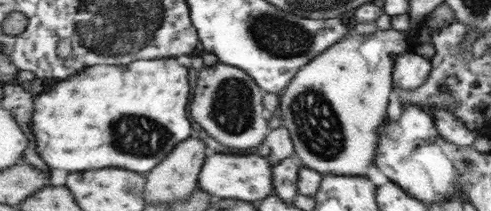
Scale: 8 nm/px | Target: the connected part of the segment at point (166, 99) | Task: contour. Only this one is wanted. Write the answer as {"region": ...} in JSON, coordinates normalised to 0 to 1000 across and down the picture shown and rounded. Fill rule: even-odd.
{"region":[[[320,275],[316,284],[279,284],[261,308],[193,308],[177,318],[167,346],[153,351],[136,374],[136,389],[120,389],[112,417],[104,417],[104,445],[88,445],[71,474],[71,540],[67,540],[67,626],[75,645],[79,673],[79,730],[84,749],[104,787],[104,796],[132,796],[145,815],[165,815],[169,796],[251,796],[275,810],[277,820],[301,825],[312,810],[320,782],[328,782],[336,749],[348,730],[348,711],[381,664],[381,654],[397,640],[393,588],[385,569],[385,464],[393,436],[385,379],[387,322],[365,303],[365,284],[356,275]]]}

